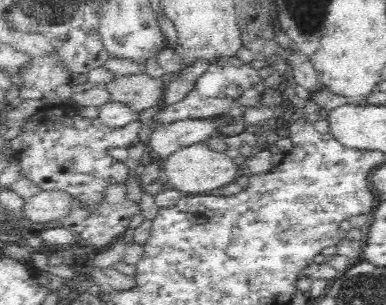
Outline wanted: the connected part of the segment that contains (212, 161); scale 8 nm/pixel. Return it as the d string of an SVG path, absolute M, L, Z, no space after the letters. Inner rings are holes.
M196 144L183 147L168 155L163 163L163 170L167 177L167 184L184 195L208 195L217 193L229 183L235 182L238 177L239 167L234 164L232 158L223 153L216 153L206 147L206 144Z

